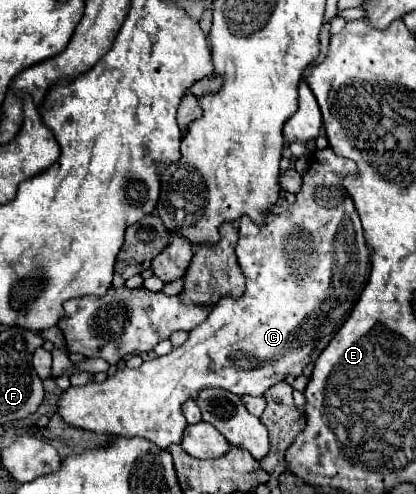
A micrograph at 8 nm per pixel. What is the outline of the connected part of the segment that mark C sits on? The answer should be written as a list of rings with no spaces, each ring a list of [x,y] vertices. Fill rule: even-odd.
[[[329,147],[325,151],[315,151],[309,159],[309,169],[307,173],[303,175],[303,187],[301,191],[297,193],[297,201],[293,205],[289,205],[287,211],[283,211],[281,215],[275,215],[275,213],[267,213],[265,215],[265,223],[257,225],[249,215],[243,215],[239,219],[239,241],[237,241],[237,247],[235,247],[235,253],[237,253],[237,261],[239,261],[239,267],[245,275],[245,293],[239,297],[239,299],[221,299],[211,315],[199,323],[195,329],[189,331],[189,337],[187,341],[181,345],[181,347],[175,347],[171,353],[163,355],[163,357],[155,357],[151,361],[143,361],[141,367],[135,367],[135,369],[119,369],[115,375],[107,377],[103,383],[87,383],[83,387],[69,387],[57,401],[57,411],[59,415],[73,427],[81,427],[81,429],[87,429],[87,431],[95,431],[95,433],[101,433],[101,435],[123,435],[123,437],[143,437],[151,443],[155,443],[157,447],[163,447],[167,449],[169,445],[173,443],[181,443],[181,437],[183,437],[183,429],[187,427],[187,421],[183,417],[183,411],[181,411],[181,405],[187,401],[187,399],[195,399],[203,389],[207,387],[221,387],[221,389],[227,389],[235,395],[253,395],[253,397],[263,397],[267,389],[271,389],[273,385],[277,385],[279,381],[283,381],[285,377],[297,377],[303,373],[305,365],[311,361],[311,353],[317,345],[317,341],[321,337],[329,337],[333,333],[339,331],[339,327],[343,325],[343,321],[349,317],[349,313],[353,311],[361,291],[363,291],[363,285],[367,281],[367,269],[369,269],[369,257],[371,257],[371,249],[367,247],[367,241],[365,241],[365,233],[363,233],[363,227],[361,227],[361,221],[359,221],[359,213],[355,209],[355,203],[351,199],[351,195],[341,187],[341,181],[344,177],[350,174],[357,173],[358,169],[355,167],[355,163],[351,163],[349,159],[343,159],[343,157],[337,157]]]

